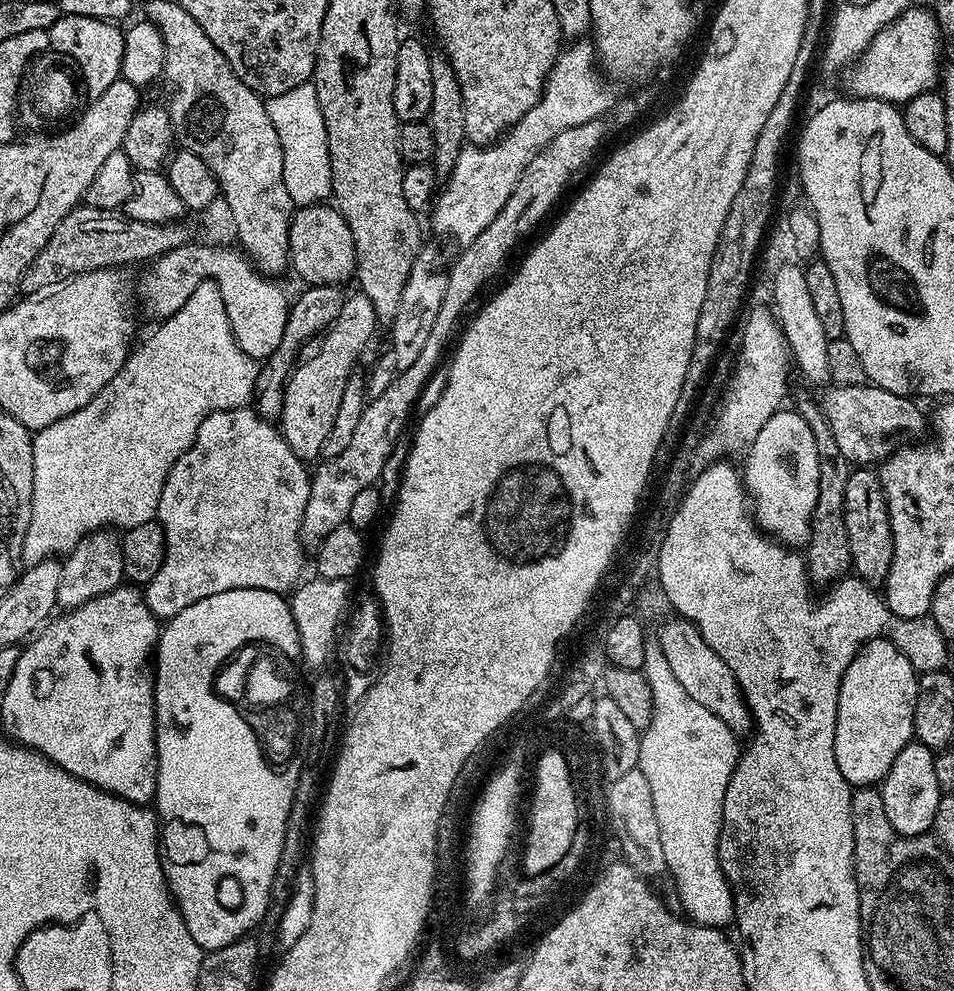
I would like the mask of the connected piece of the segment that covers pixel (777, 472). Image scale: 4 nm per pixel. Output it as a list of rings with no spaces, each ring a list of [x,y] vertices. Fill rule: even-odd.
[[[787,410],[775,412],[762,425],[760,432],[751,441],[751,444],[752,453],[749,454],[744,468],[742,467],[742,475],[751,499],[754,501],[754,516],[759,527],[785,545],[807,545],[812,523],[812,511],[816,505],[816,495],[818,494],[821,458],[818,446],[814,442],[814,434],[810,430],[806,418],[802,418],[799,411],[796,410],[792,410],[792,412],[787,412]]]

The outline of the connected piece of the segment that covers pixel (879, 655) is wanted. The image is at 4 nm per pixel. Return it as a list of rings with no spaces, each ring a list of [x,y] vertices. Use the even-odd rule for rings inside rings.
[[[867,639],[840,677],[834,758],[852,786],[876,786],[894,766],[898,750],[913,743],[918,672],[889,639]]]

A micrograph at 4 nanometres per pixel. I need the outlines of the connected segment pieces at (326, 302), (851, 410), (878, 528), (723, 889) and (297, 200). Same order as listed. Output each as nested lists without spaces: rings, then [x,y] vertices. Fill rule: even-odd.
[[[314,284],[303,290],[305,292],[297,300],[291,301],[288,309],[288,325],[282,334],[282,342],[278,342],[278,350],[274,350],[274,354],[259,365],[256,374],[254,407],[265,418],[279,417],[284,401],[284,388],[288,385],[294,361],[301,355],[300,347],[307,340],[315,341],[317,337],[327,332],[328,327],[338,318],[346,299],[346,292],[343,292],[345,289],[335,284]]]
[[[873,384],[843,387],[844,418],[834,422],[835,441],[840,455],[852,464],[870,464],[887,455],[888,436],[898,432],[920,432],[926,422],[917,404],[909,397],[894,394]]]
[[[860,466],[849,471],[844,499],[844,521],[848,531],[848,545],[852,555],[851,567],[861,581],[873,586],[883,585],[892,561],[892,527],[888,521],[888,503],[875,471]]]
[[[650,646],[646,650],[644,667],[645,678],[652,691],[652,720],[643,729],[640,738],[640,772],[646,774],[650,782],[650,792],[654,794],[654,814],[658,814],[658,830],[662,830],[662,851],[670,858],[670,873],[676,872],[679,879],[675,887],[680,889],[680,904],[687,917],[698,924],[711,928],[727,929],[736,918],[736,899],[732,897],[732,886],[720,868],[718,842],[720,841],[720,819],[722,806],[726,798],[726,786],[736,769],[738,747],[737,733],[727,726],[706,706],[695,703],[686,694],[682,682],[674,678],[670,662],[666,662],[664,651],[659,646]]]
[[[308,81],[284,94],[267,97],[264,104],[283,146],[283,180],[293,205],[308,207],[325,201],[331,195],[332,171],[325,119],[318,106],[315,83]]]

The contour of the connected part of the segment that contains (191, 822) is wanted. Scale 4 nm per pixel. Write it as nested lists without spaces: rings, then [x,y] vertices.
[[[253,588],[226,590],[222,594],[210,594],[210,598],[201,598],[199,602],[194,602],[194,606],[186,606],[186,610],[167,617],[166,623],[160,629],[160,638],[154,653],[156,757],[158,758],[154,811],[158,817],[160,855],[164,865],[164,879],[168,881],[168,891],[172,893],[172,898],[186,922],[186,930],[190,930],[194,942],[198,942],[201,950],[230,946],[230,942],[247,937],[251,933],[248,931],[259,920],[261,923],[267,917],[268,901],[272,899],[274,874],[278,870],[284,849],[288,815],[296,797],[296,787],[302,771],[302,765],[300,765],[302,757],[295,750],[274,750],[263,747],[261,737],[252,736],[251,730],[246,726],[246,721],[232,708],[229,708],[228,704],[220,704],[220,700],[216,700],[208,692],[208,676],[212,676],[212,668],[216,668],[216,664],[220,664],[222,657],[228,656],[228,652],[236,648],[236,644],[244,644],[244,640],[256,640],[256,636],[264,636],[264,640],[272,640],[275,644],[280,644],[284,652],[300,652],[298,626],[294,626],[291,603],[281,593],[270,590],[254,590]]]

